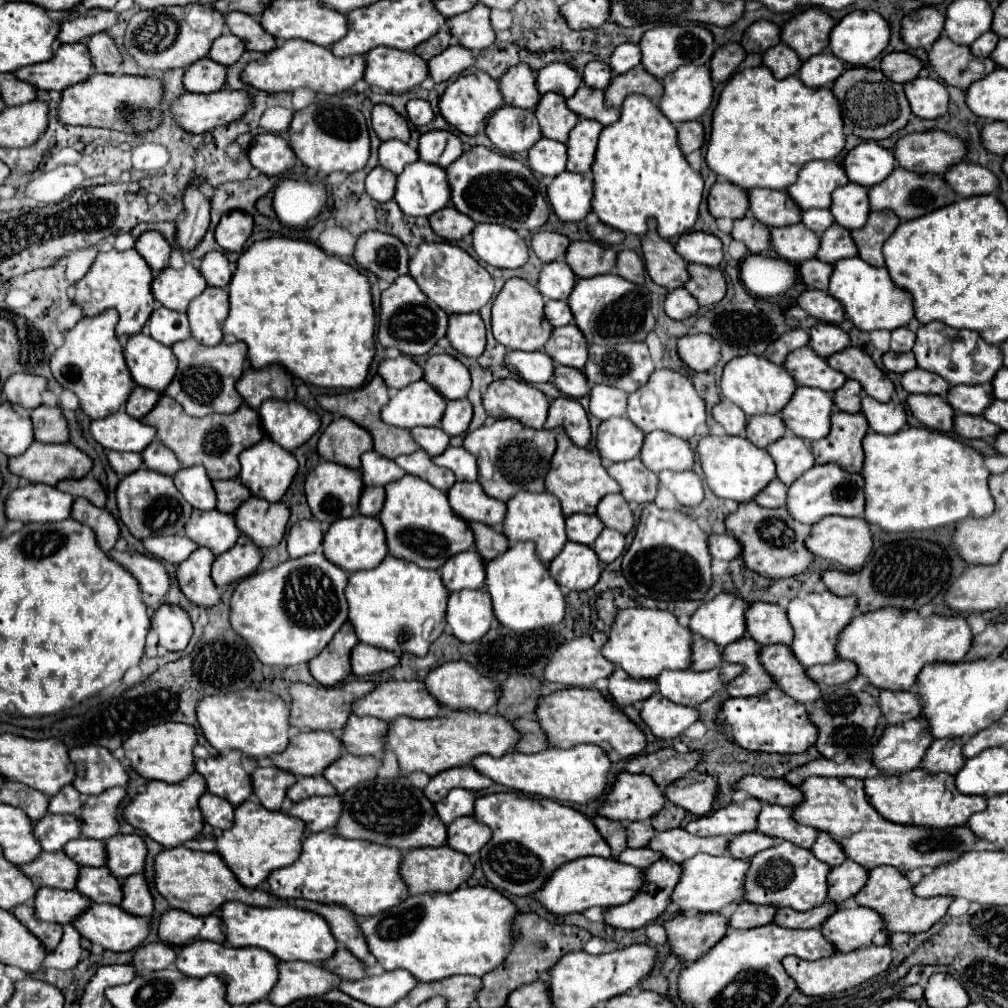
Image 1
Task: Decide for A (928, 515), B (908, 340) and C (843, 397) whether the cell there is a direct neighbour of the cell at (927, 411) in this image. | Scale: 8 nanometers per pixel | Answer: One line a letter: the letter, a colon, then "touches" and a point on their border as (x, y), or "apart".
A: touches (934, 429)
B: apart
C: apart

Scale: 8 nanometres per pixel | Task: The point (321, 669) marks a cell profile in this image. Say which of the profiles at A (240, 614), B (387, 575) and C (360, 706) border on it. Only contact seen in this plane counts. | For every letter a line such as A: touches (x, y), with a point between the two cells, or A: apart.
A: touches (327, 644)
B: touches (353, 630)
C: apart

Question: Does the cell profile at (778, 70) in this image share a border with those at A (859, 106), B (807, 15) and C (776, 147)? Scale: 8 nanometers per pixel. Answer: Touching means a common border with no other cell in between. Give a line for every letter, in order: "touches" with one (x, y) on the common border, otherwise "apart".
A: apart
B: touches (793, 50)
C: touches (774, 75)

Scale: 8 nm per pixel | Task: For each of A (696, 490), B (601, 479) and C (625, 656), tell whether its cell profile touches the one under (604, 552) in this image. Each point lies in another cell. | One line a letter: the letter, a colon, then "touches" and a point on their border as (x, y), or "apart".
A: apart
B: apart
C: apart

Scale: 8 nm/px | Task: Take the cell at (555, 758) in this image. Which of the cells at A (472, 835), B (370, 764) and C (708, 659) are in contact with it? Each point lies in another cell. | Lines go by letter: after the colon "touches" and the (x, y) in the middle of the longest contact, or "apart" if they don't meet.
A: apart
B: apart
C: apart

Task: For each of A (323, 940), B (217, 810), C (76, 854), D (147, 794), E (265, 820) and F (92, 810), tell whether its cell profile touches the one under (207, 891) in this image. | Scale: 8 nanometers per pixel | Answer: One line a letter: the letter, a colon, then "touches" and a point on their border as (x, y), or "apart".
A: touches (247, 903)
B: apart
C: apart
D: touches (173, 847)
E: touches (233, 871)
F: apart

